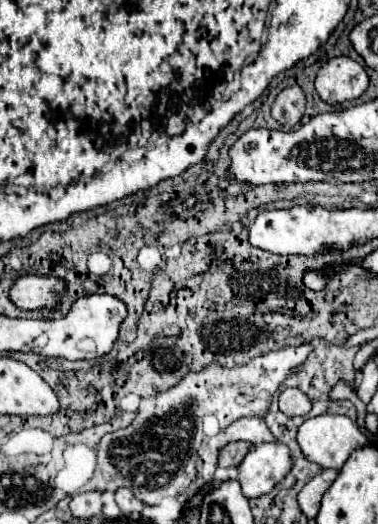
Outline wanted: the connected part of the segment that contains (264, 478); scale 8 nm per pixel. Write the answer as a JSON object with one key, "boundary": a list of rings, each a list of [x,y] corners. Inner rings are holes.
{"boundary":[[[280,442],[252,446],[246,458],[236,466],[238,482],[246,498],[258,498],[270,492],[290,470],[292,458]]]}

